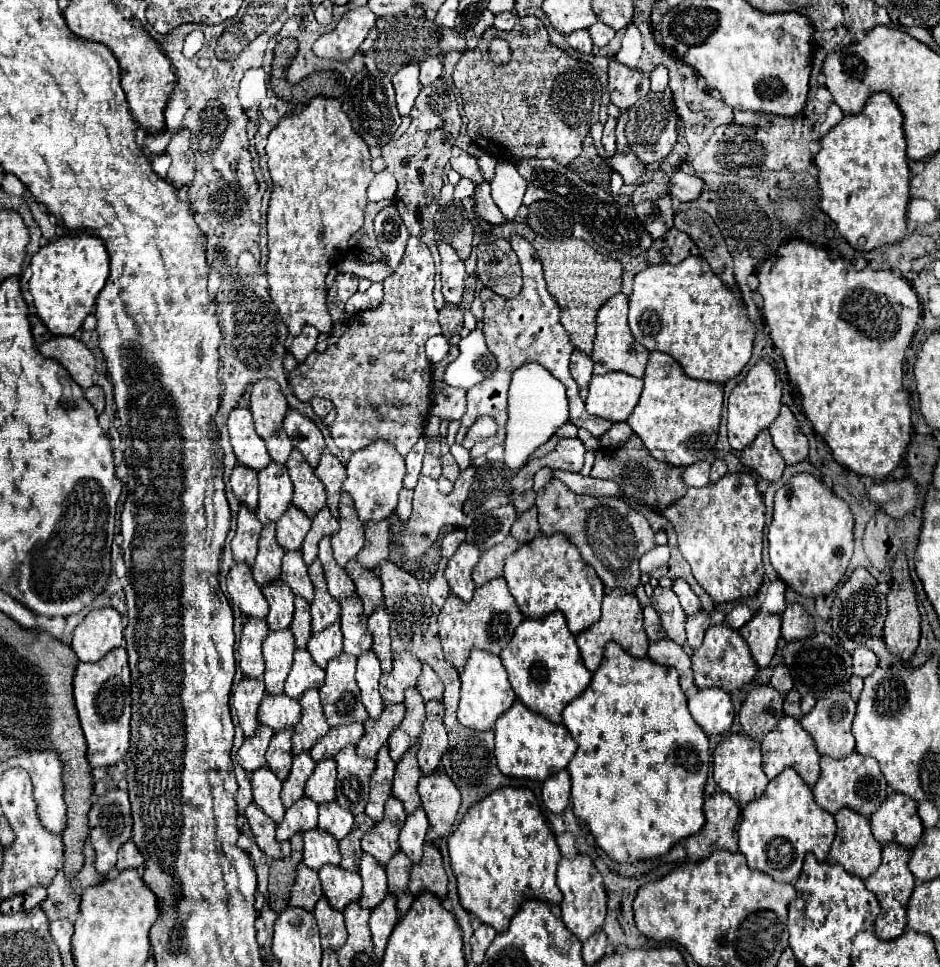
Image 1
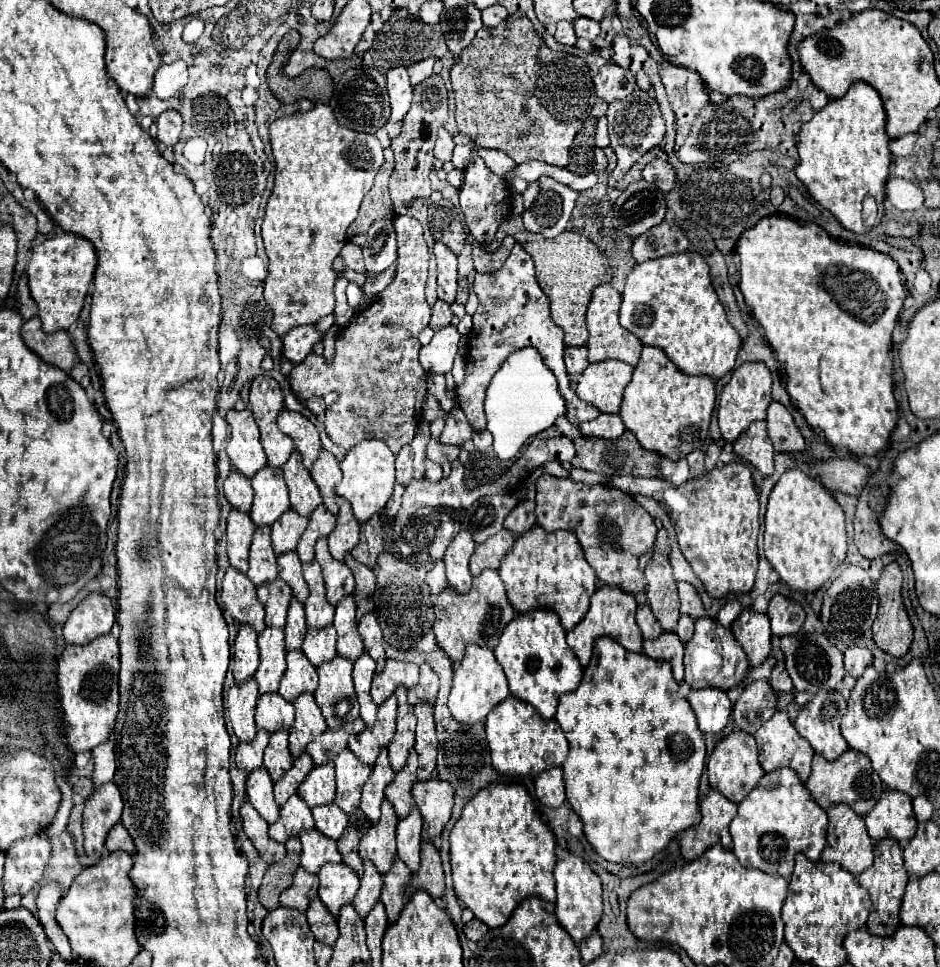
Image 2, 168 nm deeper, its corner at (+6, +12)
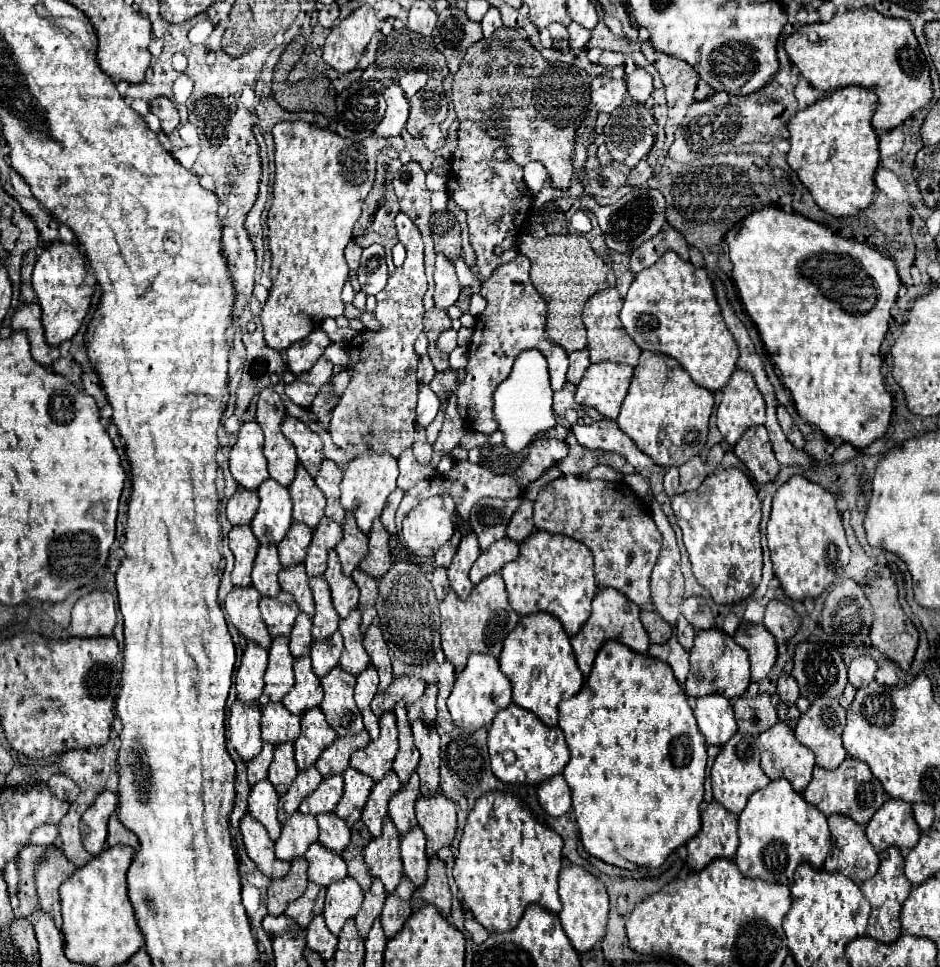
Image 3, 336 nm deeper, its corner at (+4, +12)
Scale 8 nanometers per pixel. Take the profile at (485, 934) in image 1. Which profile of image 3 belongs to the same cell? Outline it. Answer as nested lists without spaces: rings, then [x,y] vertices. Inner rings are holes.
[[[467,919],[467,921],[465,921],[465,929],[471,933],[471,939],[473,939],[475,943],[483,943],[483,941],[489,937],[487,929],[485,929],[483,925],[479,925],[475,919]]]

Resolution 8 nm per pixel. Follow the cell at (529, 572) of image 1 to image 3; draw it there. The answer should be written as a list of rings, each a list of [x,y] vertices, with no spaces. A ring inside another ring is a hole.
[[[535,531],[519,545],[519,557],[505,563],[499,573],[507,585],[509,603],[519,615],[531,615],[537,611],[551,613],[561,621],[569,637],[573,637],[589,619],[597,583],[593,577],[593,555],[579,541],[567,535]]]

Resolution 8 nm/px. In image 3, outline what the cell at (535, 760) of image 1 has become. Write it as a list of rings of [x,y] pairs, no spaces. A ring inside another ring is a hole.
[[[511,703],[499,711],[489,729],[489,759],[497,779],[503,783],[529,783],[539,785],[541,781],[563,773],[569,761],[569,749],[565,735],[559,727],[547,727],[537,715]]]

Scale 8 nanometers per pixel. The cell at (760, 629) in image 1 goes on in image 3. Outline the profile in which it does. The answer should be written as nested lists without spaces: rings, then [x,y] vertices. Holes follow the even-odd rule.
[[[743,621],[733,639],[747,651],[751,661],[751,681],[763,681],[777,661],[777,643],[763,625]]]

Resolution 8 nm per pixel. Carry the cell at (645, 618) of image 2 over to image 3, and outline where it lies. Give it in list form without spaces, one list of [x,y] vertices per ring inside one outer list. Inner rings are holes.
[[[643,611],[641,613],[641,623],[647,629],[647,633],[651,637],[651,643],[665,643],[673,635],[673,627],[667,621],[663,621],[659,613]]]

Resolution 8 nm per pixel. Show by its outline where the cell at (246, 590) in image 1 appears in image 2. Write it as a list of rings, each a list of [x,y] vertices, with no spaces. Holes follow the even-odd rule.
[[[229,567],[225,571],[221,601],[235,617],[235,621],[251,625],[257,633],[265,629],[263,603],[257,599],[257,589],[245,577],[245,573],[239,573],[235,567]]]

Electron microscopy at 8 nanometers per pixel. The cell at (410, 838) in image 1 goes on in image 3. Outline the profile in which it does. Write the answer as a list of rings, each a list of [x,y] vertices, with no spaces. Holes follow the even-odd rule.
[[[415,827],[405,837],[401,837],[401,859],[403,873],[419,889],[427,877],[427,855],[425,855],[425,833]]]

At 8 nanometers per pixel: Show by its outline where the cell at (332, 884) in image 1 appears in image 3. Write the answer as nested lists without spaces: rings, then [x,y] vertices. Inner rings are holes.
[[[345,877],[327,887],[325,899],[325,923],[333,935],[339,935],[345,921],[353,919],[363,903],[363,891],[351,877]]]

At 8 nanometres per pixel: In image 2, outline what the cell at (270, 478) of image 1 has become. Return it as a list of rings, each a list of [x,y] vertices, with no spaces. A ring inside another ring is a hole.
[[[263,467],[259,473],[251,477],[255,499],[249,511],[255,525],[271,525],[275,523],[283,511],[289,509],[289,491],[281,477],[279,469]]]

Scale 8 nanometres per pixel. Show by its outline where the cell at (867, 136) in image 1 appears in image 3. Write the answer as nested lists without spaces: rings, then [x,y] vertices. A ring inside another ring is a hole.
[[[843,87],[799,109],[787,125],[789,167],[809,189],[817,205],[835,217],[857,215],[869,207],[875,197],[873,175],[879,165],[877,135],[871,127],[875,109],[877,97],[871,89]]]

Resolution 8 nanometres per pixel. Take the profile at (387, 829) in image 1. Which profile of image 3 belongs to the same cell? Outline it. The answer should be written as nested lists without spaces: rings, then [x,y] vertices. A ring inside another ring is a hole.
[[[389,817],[383,821],[383,835],[367,845],[365,863],[369,875],[381,879],[387,893],[397,889],[397,881],[403,877],[403,863],[399,857],[399,833]]]

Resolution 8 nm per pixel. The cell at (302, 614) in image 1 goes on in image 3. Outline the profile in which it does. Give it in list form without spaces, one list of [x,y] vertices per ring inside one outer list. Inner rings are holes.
[[[299,613],[293,631],[291,631],[291,655],[293,657],[307,657],[311,653],[311,643],[313,643],[313,635],[311,635],[311,617],[305,613]]]

